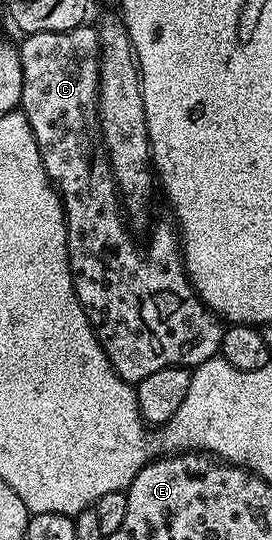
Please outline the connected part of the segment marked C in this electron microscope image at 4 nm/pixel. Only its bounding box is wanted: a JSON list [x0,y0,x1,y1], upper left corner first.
[17,24,225,384]

